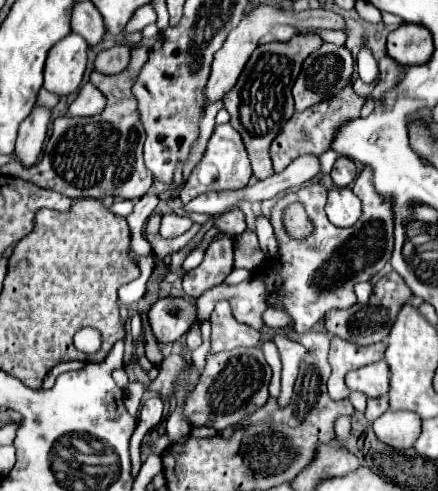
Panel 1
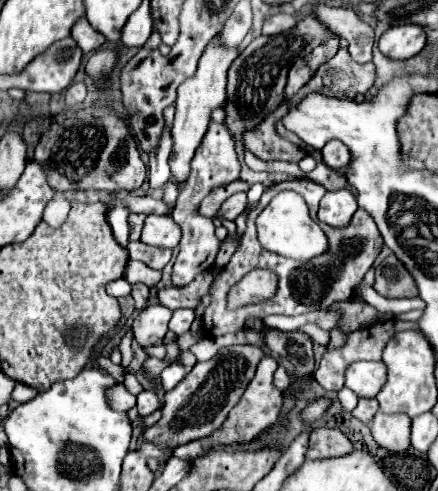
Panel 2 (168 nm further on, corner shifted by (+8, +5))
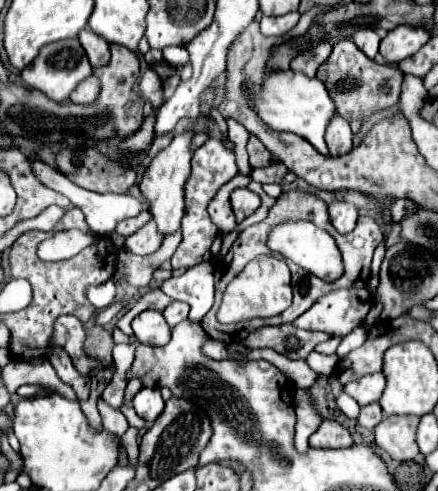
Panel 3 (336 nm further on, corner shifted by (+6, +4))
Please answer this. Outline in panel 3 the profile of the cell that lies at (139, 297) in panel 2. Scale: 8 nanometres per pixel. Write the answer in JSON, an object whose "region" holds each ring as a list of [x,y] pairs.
{"region":[[[180,231],[174,233],[174,235],[168,235],[164,241],[162,241],[162,247],[158,251],[154,251],[152,255],[146,255],[146,257],[138,257],[138,255],[132,255],[128,253],[126,249],[120,249],[118,251],[118,263],[116,267],[120,271],[126,273],[126,281],[134,287],[144,287],[150,283],[152,279],[152,273],[172,257],[172,253],[176,251],[180,243]]]}

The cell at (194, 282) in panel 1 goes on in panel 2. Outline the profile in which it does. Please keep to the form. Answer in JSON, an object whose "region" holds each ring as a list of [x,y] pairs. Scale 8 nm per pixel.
{"region":[[[210,122],[208,132],[202,138],[202,144],[198,146],[198,150],[196,150],[196,154],[192,158],[190,178],[180,188],[176,208],[172,212],[172,218],[182,226],[180,254],[178,254],[176,262],[174,262],[174,272],[172,272],[174,286],[186,286],[198,274],[202,274],[202,272],[206,272],[206,270],[210,270],[214,266],[214,260],[216,260],[216,254],[218,254],[218,248],[220,248],[220,240],[216,238],[216,227],[213,219],[198,214],[198,204],[202,202],[202,198],[208,196],[208,192],[212,188],[226,186],[226,184],[234,182],[234,180],[238,180],[240,162],[238,162],[234,146],[236,146],[236,142],[234,142],[232,134],[228,132],[228,128],[224,124]]]}

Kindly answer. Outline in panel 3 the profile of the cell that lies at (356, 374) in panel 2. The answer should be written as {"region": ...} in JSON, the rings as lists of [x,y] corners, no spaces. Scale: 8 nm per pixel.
{"region":[[[370,373],[358,381],[352,381],[348,385],[344,385],[344,391],[358,401],[358,405],[368,405],[380,399],[382,391],[386,385],[386,377],[384,373]]]}

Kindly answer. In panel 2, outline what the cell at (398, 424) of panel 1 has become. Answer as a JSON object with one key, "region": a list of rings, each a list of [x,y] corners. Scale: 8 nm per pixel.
{"region":[[[378,412],[370,422],[374,440],[390,452],[406,452],[410,446],[410,418],[404,414]]]}

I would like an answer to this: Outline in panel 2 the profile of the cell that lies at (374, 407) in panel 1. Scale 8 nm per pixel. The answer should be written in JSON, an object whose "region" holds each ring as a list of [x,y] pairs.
{"region":[[[360,398],[358,400],[358,406],[352,410],[352,414],[358,420],[362,420],[364,424],[368,424],[374,418],[376,412],[378,412],[378,402],[374,398]]]}

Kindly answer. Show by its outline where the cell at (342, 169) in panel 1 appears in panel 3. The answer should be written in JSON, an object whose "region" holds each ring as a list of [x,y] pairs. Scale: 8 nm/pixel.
{"region":[[[334,115],[326,127],[326,143],[328,149],[332,153],[332,157],[340,157],[346,155],[352,149],[352,131],[350,131],[350,123],[344,117]]]}

